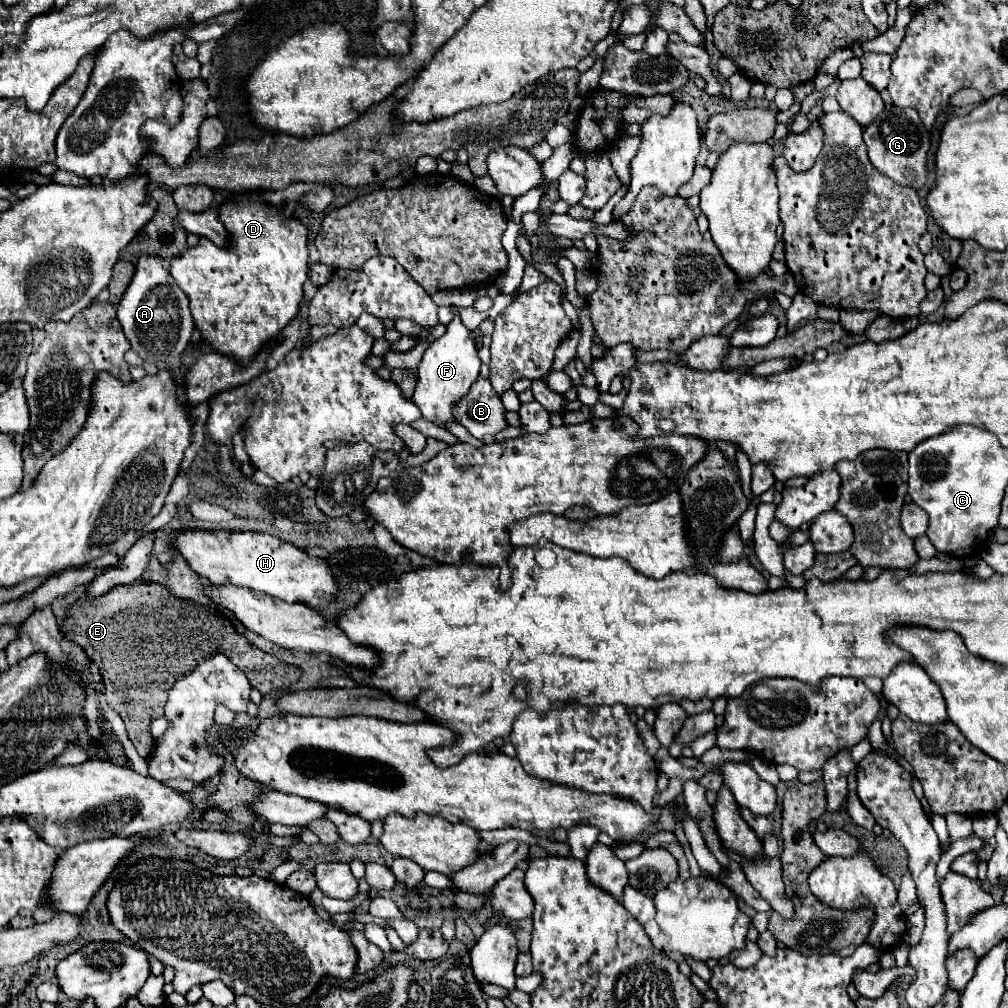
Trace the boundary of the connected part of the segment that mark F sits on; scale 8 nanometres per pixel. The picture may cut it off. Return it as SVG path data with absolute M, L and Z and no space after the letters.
M454 316L454 320L446 328L448 328L446 334L434 340L424 352L422 362L418 366L416 390L412 396L412 402L418 404L422 418L440 428L448 426L450 422L458 422L454 420L454 408L458 406L458 400L462 400L462 396L470 392L480 372L480 358L476 354L472 332L462 324L458 316Z

